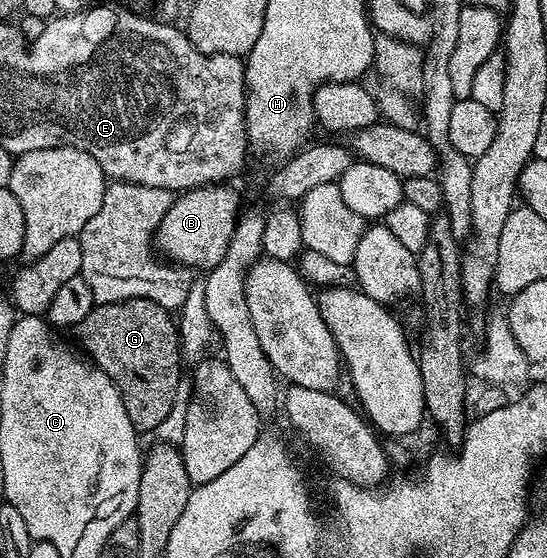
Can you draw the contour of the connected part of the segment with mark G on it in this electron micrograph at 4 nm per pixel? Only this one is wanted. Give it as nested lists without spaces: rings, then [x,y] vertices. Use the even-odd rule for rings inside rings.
[[[131,298],[123,302],[97,304],[75,329],[80,351],[98,364],[103,374],[111,378],[111,382],[115,382],[119,398],[123,398],[123,410],[127,410],[127,418],[131,418],[131,426],[139,434],[156,433],[163,418],[171,414],[174,404],[179,400],[177,387],[181,384],[181,364],[183,365],[181,338],[178,321],[169,316],[172,316],[170,309],[159,306],[159,302],[151,302],[147,298]]]

